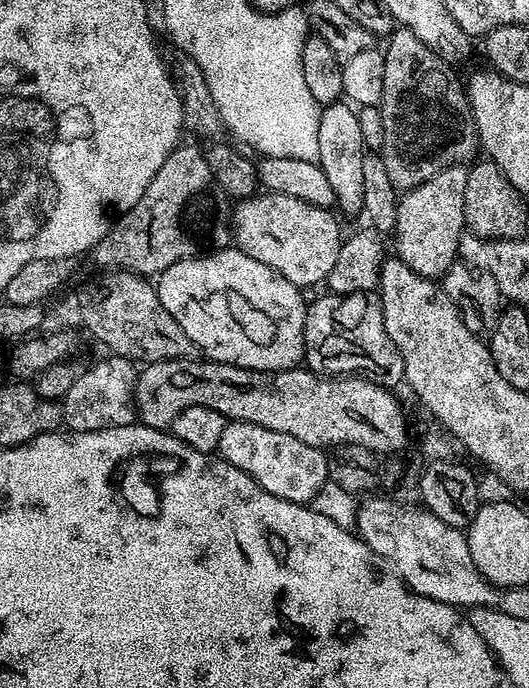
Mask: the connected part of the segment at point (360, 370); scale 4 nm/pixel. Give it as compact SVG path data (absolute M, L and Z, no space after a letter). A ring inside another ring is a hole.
M355 292L349 296L338 296L335 294L323 294L316 301L307 305L304 318L312 318L312 326L304 326L304 348L310 348L310 363L307 367L311 371L329 376L338 376L341 378L359 378L362 380L370 380L373 384L383 384L385 386L396 386L392 384L401 383L404 380L404 363L402 362L402 354L394 346L394 342L390 342L390 334L386 334L386 322L384 321L384 311L380 305L379 295L372 292Z

